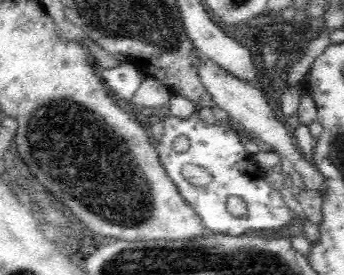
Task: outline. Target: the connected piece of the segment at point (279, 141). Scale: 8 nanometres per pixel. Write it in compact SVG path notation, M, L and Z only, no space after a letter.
M206 60L204 66L200 67L200 76L217 106L224 110L227 116L236 119L249 133L253 133L255 139L269 145L272 151L279 154L281 159L289 161L293 165L293 169L301 175L307 190L317 191L321 197L328 194L328 180L323 172L317 168L315 161L306 159L301 149L293 143L293 132L291 130L288 132L282 121L277 119L275 111L269 106L267 95L263 95L257 88L249 86L247 82L237 81L209 60Z

